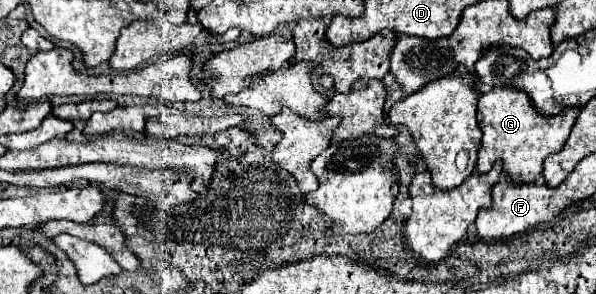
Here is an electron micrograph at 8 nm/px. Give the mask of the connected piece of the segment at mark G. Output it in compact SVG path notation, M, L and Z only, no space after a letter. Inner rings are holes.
M508 86L488 90L478 100L478 124L484 136L478 150L476 172L488 172L496 160L502 160L508 180L536 182L542 174L544 158L562 150L578 114L580 108L570 108L556 116L544 116L524 90Z

